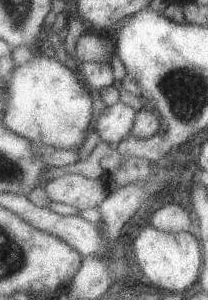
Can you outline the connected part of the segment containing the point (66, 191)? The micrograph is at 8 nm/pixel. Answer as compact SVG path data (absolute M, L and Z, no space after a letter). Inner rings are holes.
M69 173L53 179L46 189L53 202L73 205L80 211L88 208L100 209L103 201L111 194L108 175L94 180L81 174Z

